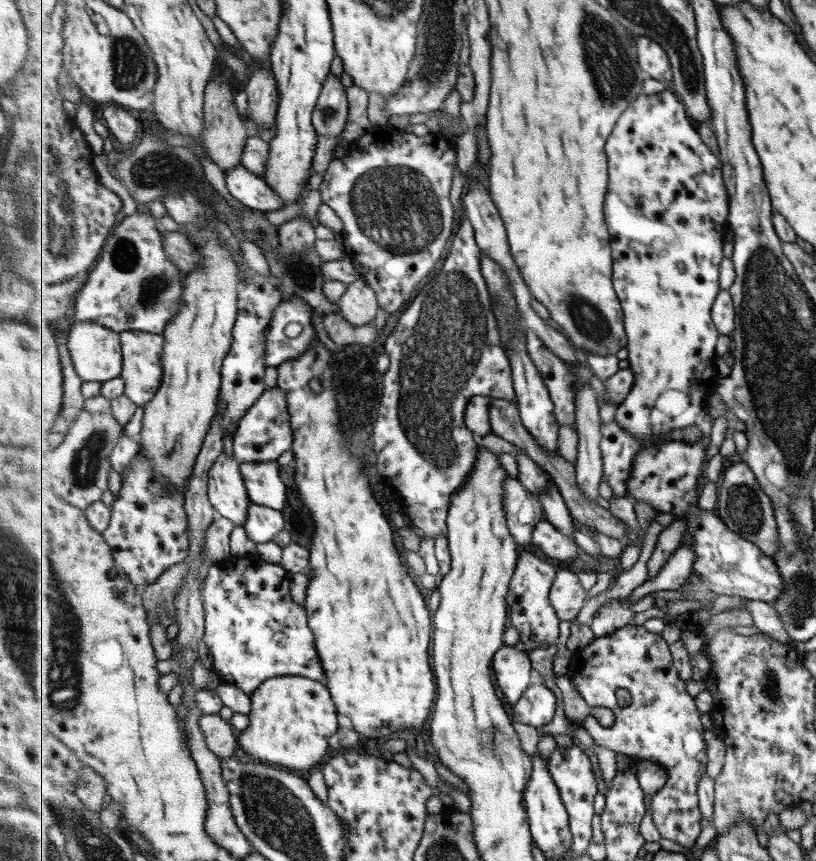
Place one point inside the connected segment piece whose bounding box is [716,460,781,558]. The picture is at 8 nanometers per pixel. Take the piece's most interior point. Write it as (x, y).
(747, 509)

